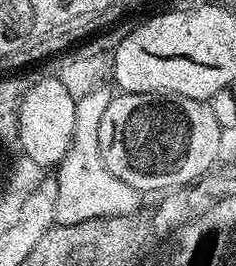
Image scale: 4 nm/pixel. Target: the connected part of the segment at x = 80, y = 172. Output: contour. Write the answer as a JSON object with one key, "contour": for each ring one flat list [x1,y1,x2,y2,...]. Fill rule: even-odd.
{"contour":[[97,86,77,99,75,134,71,146,55,170,57,181,55,220,56,225,75,225,99,217,131,215,140,211,142,193,116,178,103,161,99,149,99,125,103,112,110,105,113,94,105,86]]}

